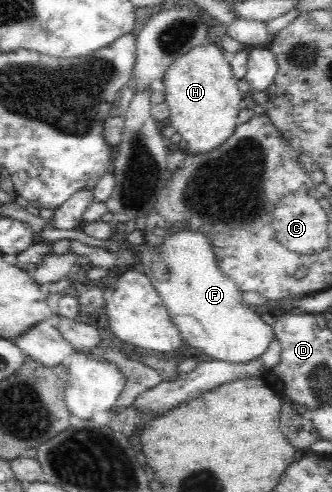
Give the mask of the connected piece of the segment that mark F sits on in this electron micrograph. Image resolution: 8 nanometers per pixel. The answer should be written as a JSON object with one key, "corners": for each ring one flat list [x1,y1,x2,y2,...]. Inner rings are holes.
{"corners":[[182,228,166,237,160,245,148,245,144,242,136,246,136,250,140,252,142,273,160,295,172,323,191,352,204,354,203,359,241,364,258,359,266,351,272,336,275,336,272,325,264,323,255,312,255,308,242,300,242,293,236,284,221,272,212,241,203,233]]}

